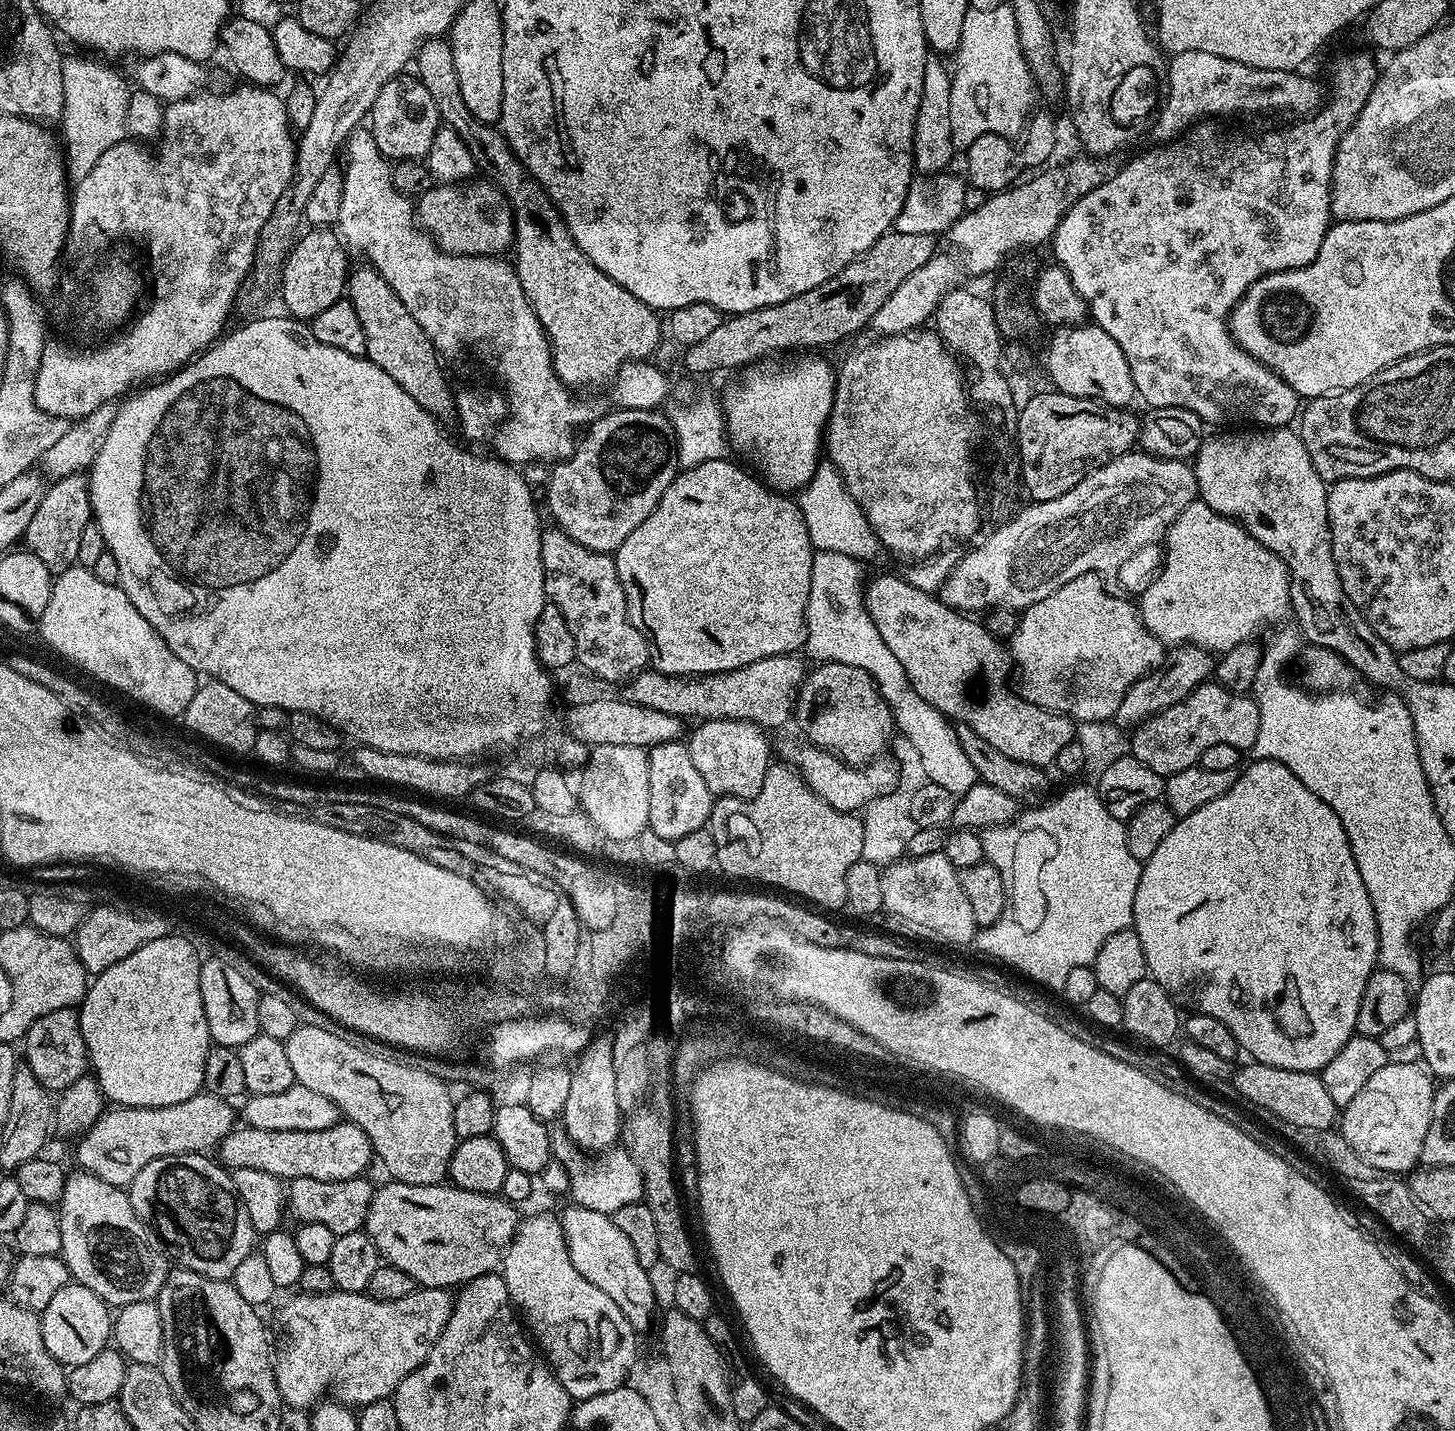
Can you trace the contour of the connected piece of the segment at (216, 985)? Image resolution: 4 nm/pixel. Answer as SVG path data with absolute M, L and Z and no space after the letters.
M216 959L201 963L200 989L202 990L202 1006L206 1010L206 1026L212 1035L213 1044L221 1044L227 1048L239 1050L250 1038L260 1032L258 1022L258 1006L260 992L234 970L228 962Z

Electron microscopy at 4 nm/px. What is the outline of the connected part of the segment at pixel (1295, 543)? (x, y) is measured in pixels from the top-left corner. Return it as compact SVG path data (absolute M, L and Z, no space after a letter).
M1285 426L1282 428L1266 428L1263 430L1224 430L1221 432L1224 432L1221 436L1209 435L1207 438L1201 440L1200 449L1196 451L1194 457L1196 490L1199 499L1203 501L1203 503L1209 504L1218 514L1229 516L1231 520L1241 524L1256 541L1262 546L1269 548L1275 556L1287 566L1290 573L1290 587L1288 590L1290 610L1294 616L1296 614L1296 622L1300 626L1300 628L1298 627L1299 635L1303 637L1303 639L1305 636L1305 638L1308 639L1307 643L1309 645L1319 648L1329 648L1332 652L1338 653L1344 657L1353 669L1356 667L1370 683L1377 684L1378 687L1384 688L1380 690L1400 690L1400 680L1398 680L1398 676L1405 676L1405 674L1404 669L1400 667L1397 653L1386 642L1382 642L1382 638L1378 638L1378 634L1374 634L1370 622L1366 622L1366 618L1354 606L1354 602L1350 602L1350 598L1346 598L1346 590L1342 590L1342 578L1338 578L1338 570L1334 562L1334 554L1332 553L1330 526L1328 525L1328 488L1326 487L1326 481L1318 474L1318 470L1314 470L1314 462L1310 462L1310 454L1302 442L1299 431Z

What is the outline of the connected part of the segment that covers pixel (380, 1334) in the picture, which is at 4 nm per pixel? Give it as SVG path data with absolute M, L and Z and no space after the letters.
M417 1287L415 1292L406 1294L406 1298L394 1298L393 1300L376 1300L372 1296L364 1292L341 1292L333 1290L326 1294L318 1294L310 1296L307 1294L296 1294L293 1300L288 1300L284 1304L284 1309L280 1312L280 1320L284 1323L284 1336L288 1341L284 1344L284 1353L279 1353L278 1359L274 1364L276 1373L276 1386L280 1391L281 1401L285 1405L288 1404L292 1408L308 1408L321 1403L325 1399L324 1396L329 1392L333 1401L339 1402L345 1406L363 1406L370 1402L378 1402L379 1400L387 1400L395 1393L396 1388L400 1385L414 1369L420 1367L427 1358L428 1352L434 1346L434 1342L442 1334L442 1330L446 1326L446 1322L452 1313L452 1302L454 1296L447 1288L422 1288Z

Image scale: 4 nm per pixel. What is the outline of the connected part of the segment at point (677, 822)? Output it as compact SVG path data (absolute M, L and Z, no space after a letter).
M671 740L665 744L653 744L647 753L648 773L650 774L650 814L648 827L658 834L658 838L675 842L694 830L705 827L712 819L712 805L714 797L712 791L702 782L702 774L694 767L694 762L688 753L687 743Z

